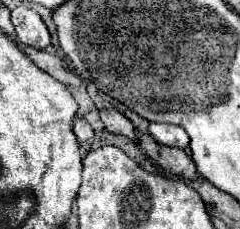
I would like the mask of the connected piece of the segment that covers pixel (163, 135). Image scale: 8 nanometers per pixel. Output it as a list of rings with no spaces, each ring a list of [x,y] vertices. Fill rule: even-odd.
[[[151,122],[149,124],[149,134],[153,136],[155,142],[163,144],[163,146],[177,146],[177,148],[187,148],[189,146],[189,136],[181,126],[175,124],[159,124],[159,122]]]

